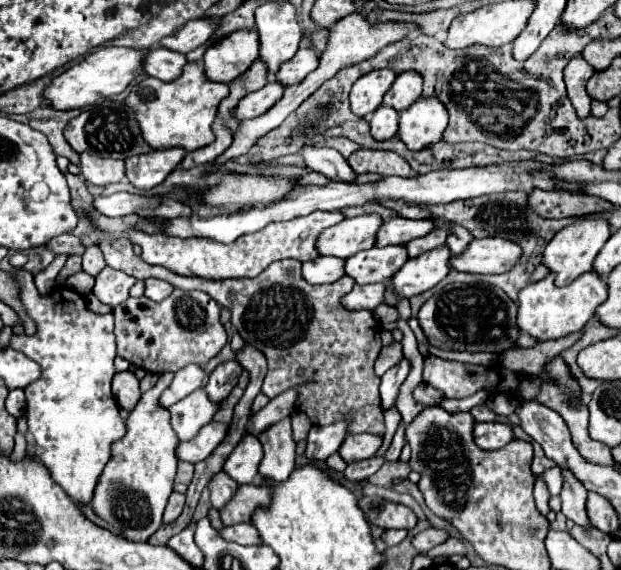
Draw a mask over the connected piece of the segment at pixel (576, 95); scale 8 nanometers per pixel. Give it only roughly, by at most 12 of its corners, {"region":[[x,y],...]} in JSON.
{"region":[[582,57],[564,69],[568,97],[582,119],[590,113],[586,81],[594,69]]}

